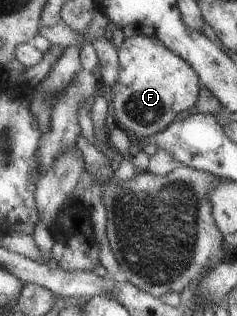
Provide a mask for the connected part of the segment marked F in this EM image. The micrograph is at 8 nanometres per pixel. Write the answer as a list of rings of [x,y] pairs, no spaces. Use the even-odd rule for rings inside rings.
[[[139,34],[125,39],[119,49],[119,54],[121,76],[112,88],[112,93],[115,95],[112,101],[116,115],[114,124],[122,127],[129,135],[137,136],[137,138],[157,135],[182,117],[185,111],[189,111],[189,108],[198,106],[197,100],[200,99],[203,87],[199,74],[187,60],[169,49],[155,34],[152,36]]]

